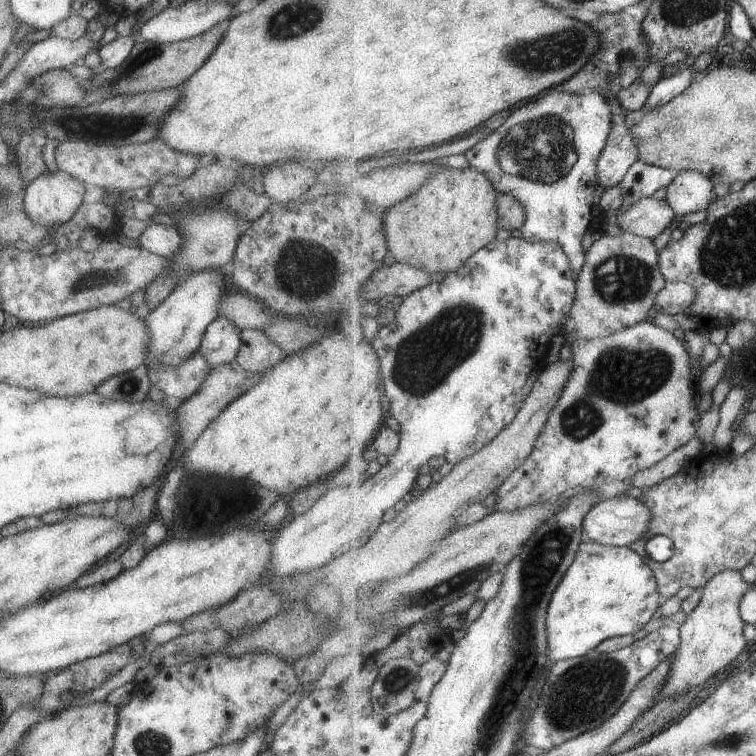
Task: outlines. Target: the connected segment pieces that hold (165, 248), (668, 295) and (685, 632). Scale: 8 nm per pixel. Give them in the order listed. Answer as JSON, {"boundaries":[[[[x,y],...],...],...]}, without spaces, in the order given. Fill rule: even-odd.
{"boundaries":[[[[153,222],[146,225],[137,242],[141,248],[168,260],[179,252],[179,248],[183,244],[181,234],[177,232],[175,227]]],[[[684,282],[667,283],[657,295],[657,306],[668,314],[688,315],[691,306],[697,302],[697,290]]],[[[727,569],[709,580],[704,586],[699,606],[687,615],[686,621],[680,626],[681,646],[675,654],[677,658],[671,666],[667,682],[655,702],[675,698],[683,692],[697,691],[701,684],[725,670],[745,650],[750,642],[743,634],[746,622],[741,616],[740,602],[753,585],[743,580],[740,570]]]]}

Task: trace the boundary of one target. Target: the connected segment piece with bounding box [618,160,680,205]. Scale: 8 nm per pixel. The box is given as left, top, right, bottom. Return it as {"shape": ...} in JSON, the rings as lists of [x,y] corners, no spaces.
{"shape":[[[637,161],[627,176],[618,184],[622,191],[622,202],[634,205],[644,198],[651,197],[659,188],[668,187],[679,176],[679,171]]]}

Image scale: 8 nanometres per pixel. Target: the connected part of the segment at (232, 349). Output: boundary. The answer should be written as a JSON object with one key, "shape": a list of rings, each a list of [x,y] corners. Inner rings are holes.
{"shape":[[[214,318],[203,332],[198,351],[209,366],[221,366],[236,357],[241,338],[240,330],[227,318]]]}

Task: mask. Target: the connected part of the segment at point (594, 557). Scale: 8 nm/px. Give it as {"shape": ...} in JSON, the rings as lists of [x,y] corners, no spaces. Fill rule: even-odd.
{"shape":[[[583,542],[576,561],[565,573],[548,608],[551,664],[582,657],[608,638],[632,635],[641,628],[645,629],[661,604],[656,574],[641,554],[628,546]]]}

